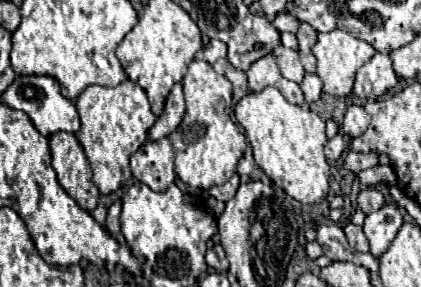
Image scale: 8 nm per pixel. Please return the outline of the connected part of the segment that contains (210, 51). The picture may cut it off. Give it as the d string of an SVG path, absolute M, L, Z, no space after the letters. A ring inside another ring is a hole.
M210 40L208 46L204 48L204 60L208 64L214 64L220 58L226 58L226 44L220 40Z

